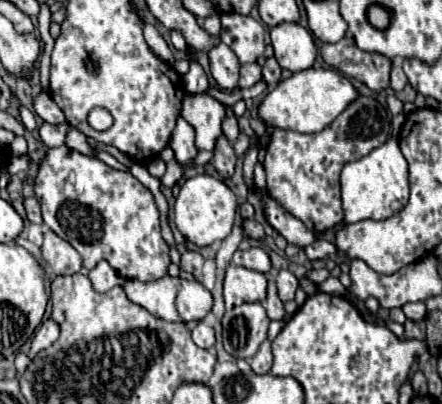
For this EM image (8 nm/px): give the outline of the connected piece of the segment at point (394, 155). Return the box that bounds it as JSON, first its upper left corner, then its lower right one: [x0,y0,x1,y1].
[340,139,408,223]

